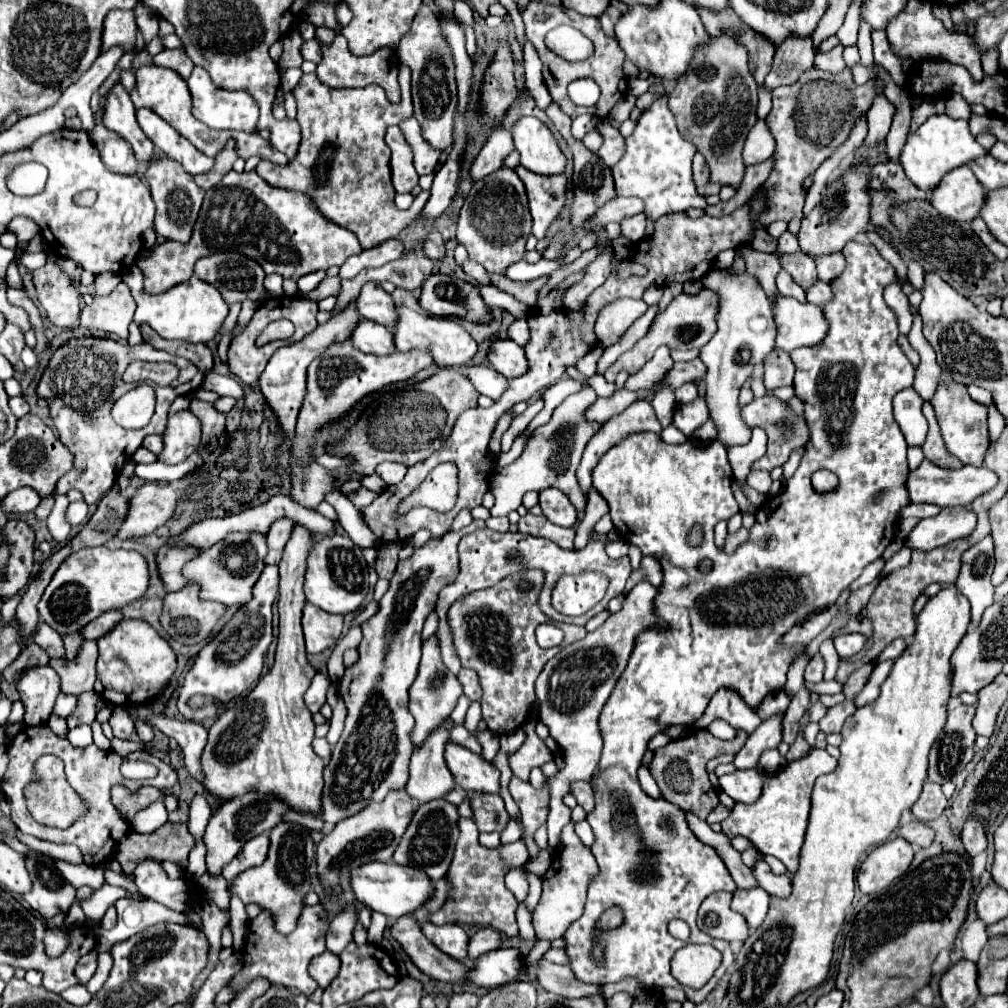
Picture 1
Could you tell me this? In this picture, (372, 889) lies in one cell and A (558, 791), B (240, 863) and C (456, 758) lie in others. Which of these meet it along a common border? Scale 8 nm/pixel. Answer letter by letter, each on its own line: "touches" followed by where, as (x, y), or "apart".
A: apart
B: apart
C: apart

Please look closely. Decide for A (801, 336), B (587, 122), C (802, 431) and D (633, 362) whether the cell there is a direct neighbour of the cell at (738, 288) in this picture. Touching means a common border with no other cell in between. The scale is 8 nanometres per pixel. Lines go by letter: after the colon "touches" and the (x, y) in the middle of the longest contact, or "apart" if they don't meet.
A: touches (775, 326)
B: apart
C: touches (742, 419)
D: touches (715, 316)

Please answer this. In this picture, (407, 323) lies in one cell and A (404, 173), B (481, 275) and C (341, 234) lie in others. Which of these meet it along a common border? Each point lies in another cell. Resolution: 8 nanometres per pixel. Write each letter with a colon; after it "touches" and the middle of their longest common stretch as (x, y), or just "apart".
A: apart
B: apart
C: apart

